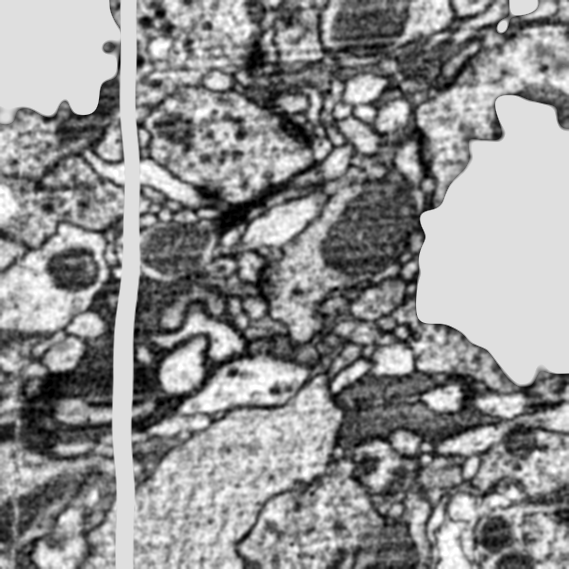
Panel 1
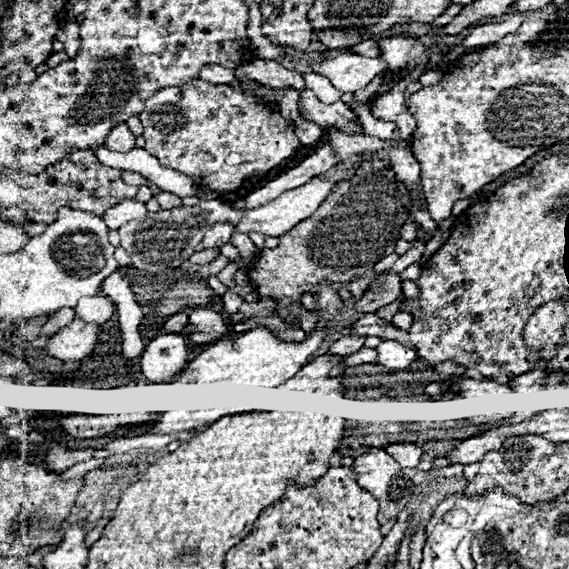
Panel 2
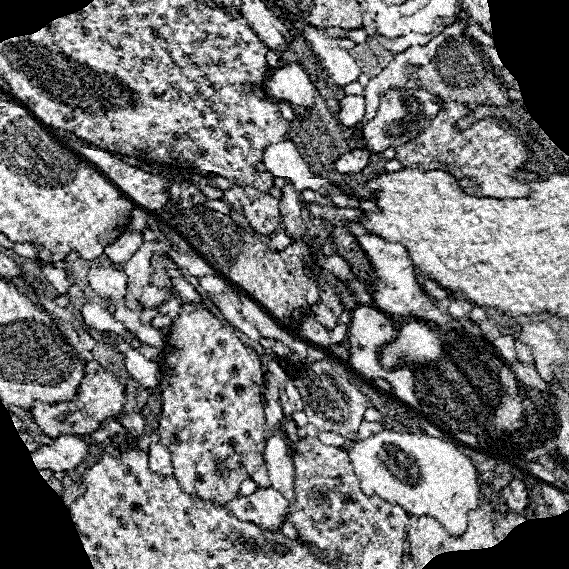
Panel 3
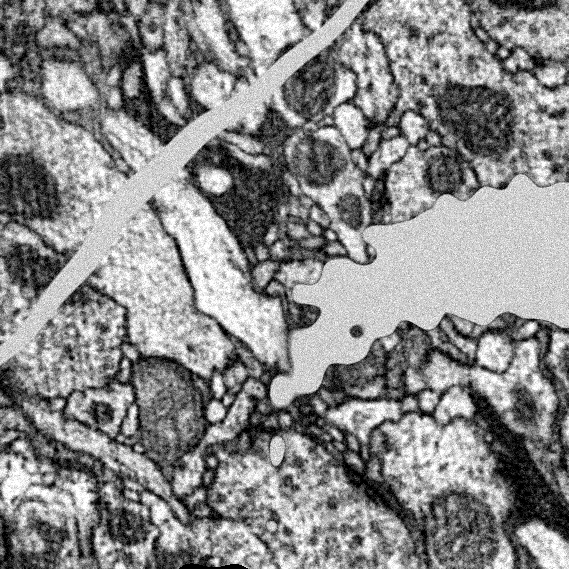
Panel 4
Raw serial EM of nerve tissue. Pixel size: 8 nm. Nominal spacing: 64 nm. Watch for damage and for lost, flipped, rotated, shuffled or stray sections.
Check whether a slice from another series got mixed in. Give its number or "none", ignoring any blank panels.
none

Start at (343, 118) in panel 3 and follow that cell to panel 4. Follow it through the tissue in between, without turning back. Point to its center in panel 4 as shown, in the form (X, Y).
(128, 426)

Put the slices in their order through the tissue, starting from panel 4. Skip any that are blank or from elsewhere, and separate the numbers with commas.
4, 2, 1, 3

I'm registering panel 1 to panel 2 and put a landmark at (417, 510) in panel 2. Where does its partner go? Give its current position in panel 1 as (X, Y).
(421, 500)

